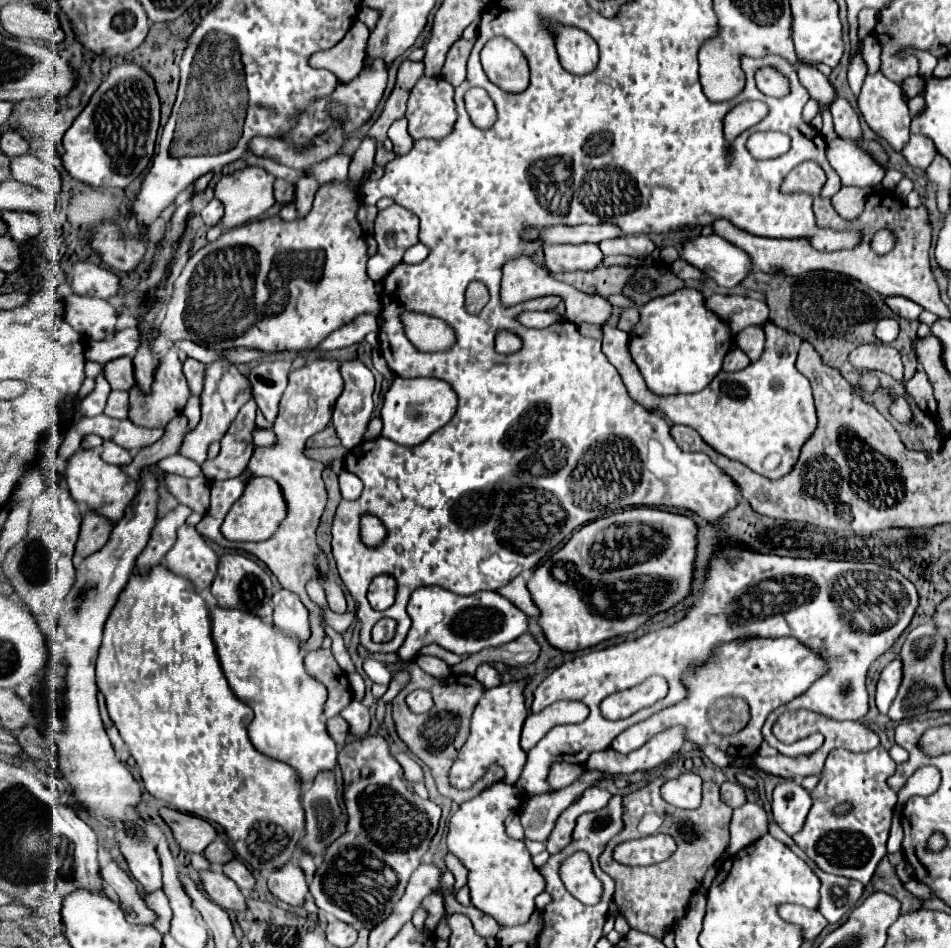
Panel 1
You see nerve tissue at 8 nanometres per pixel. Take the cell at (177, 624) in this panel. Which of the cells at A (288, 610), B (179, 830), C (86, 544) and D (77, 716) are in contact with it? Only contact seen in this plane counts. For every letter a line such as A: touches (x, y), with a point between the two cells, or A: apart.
A: apart
B: touches (188, 813)
C: apart
D: touches (103, 629)

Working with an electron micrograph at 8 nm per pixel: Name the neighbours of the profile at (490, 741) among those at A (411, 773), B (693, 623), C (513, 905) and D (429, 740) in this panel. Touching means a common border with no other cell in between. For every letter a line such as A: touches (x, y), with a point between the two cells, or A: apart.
A: apart
B: touches (522, 769)
C: touches (509, 783)
D: touches (462, 746)

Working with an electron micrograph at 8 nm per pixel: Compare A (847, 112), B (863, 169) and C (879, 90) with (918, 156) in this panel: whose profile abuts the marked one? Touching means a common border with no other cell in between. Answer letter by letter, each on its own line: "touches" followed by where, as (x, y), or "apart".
A: apart
B: apart
C: touches (905, 143)

